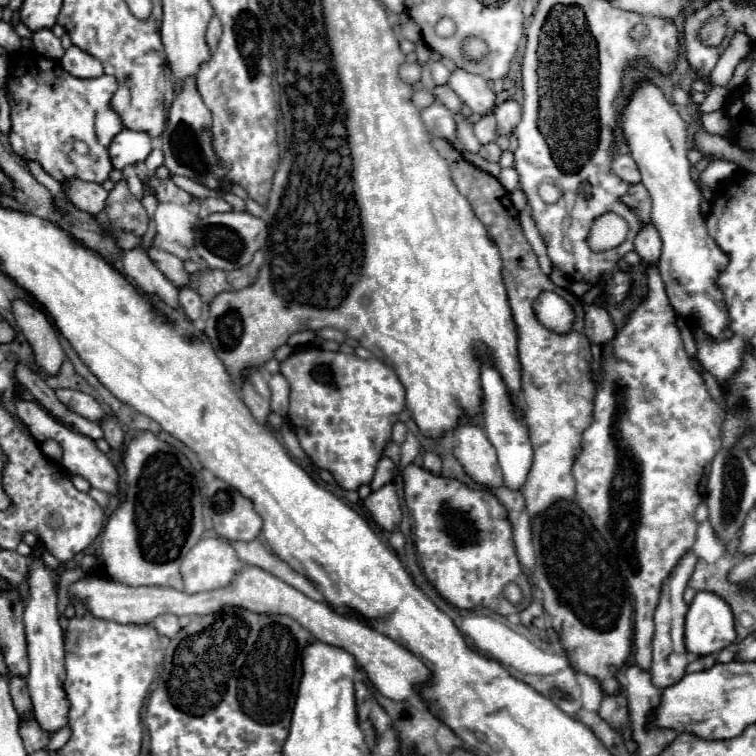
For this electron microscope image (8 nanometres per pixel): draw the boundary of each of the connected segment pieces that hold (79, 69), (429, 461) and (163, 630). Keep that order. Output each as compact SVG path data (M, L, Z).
M71 46L69 50L65 50L61 58L61 66L71 76L77 76L77 78L97 78L103 74L101 62L77 46Z
M425 452L423 454L423 466L427 470L431 470L433 474L439 474L441 472L441 458L435 452Z
M163 614L163 616L157 616L153 620L153 626L155 630L161 634L161 636L167 636L167 638L175 638L177 632L181 630L179 626L179 618L175 614Z

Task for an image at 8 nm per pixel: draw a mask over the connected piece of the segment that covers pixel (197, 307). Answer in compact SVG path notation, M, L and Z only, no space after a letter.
M181 288L179 290L179 304L191 320L199 320L203 310L205 310L205 302L203 302L201 294L193 288Z

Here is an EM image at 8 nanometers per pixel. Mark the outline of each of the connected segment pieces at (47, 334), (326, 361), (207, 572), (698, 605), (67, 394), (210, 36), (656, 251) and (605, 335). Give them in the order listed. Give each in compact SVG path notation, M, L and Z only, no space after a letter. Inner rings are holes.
M15 300L13 318L33 350L33 362L41 366L43 374L57 374L61 362L65 362L65 354L43 310L37 310L23 300Z
M309 348L293 350L279 372L291 384L287 416L307 458L319 470L331 472L343 490L371 484L381 450L405 408L405 388L393 368L379 358L361 360L357 354Z
M203 538L183 558L181 576L185 582L185 590L189 594L195 594L195 592L217 590L221 586L227 586L233 580L233 574L237 574L237 570L241 570L241 566L243 566L243 562L237 558L237 552L231 546L231 542L227 542L223 538Z
M697 592L685 620L685 648L689 654L707 656L735 642L731 608L711 592Z
M57 390L57 398L69 410L73 410L73 412L77 412L77 414L93 420L93 422L97 422L97 420L101 420L105 416L105 410L101 408L101 404L93 396L89 396L85 392L79 392L79 390Z
M213 16L213 20L209 22L209 28L207 28L207 44L211 50L217 50L219 38L221 38L221 22L217 16Z
M647 222L637 238L635 238L635 252L641 256L643 264L649 266L651 262L657 262L659 260L659 254L661 254L661 238L653 226L653 222Z
M589 304L585 306L585 336L589 344L605 344L609 338L613 338L615 328L611 324L611 318L603 306Z

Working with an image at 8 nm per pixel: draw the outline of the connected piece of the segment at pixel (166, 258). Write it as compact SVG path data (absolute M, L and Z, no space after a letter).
M155 246L145 248L145 252L147 252L147 256L151 258L151 262L153 262L175 286L187 284L189 274L183 270L183 260L179 260L177 256L169 254L169 252L163 252L163 250L155 248Z

